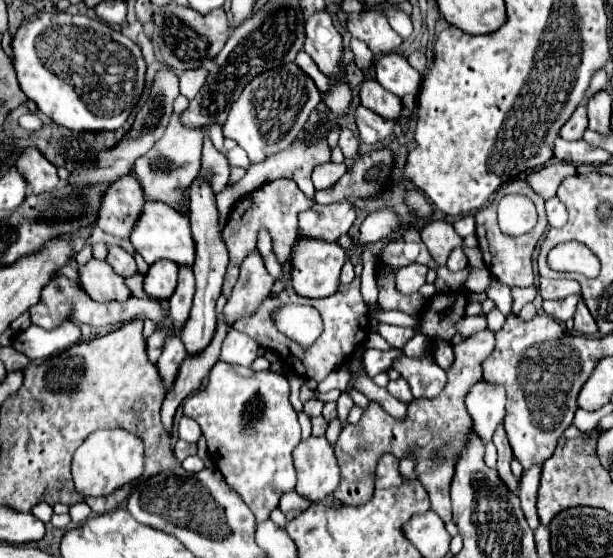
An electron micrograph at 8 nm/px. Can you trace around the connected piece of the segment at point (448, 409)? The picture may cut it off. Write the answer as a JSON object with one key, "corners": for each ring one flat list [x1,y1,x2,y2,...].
{"corners":[[484,329,460,345,454,345,454,365,448,369,448,383,444,391,434,399,414,399,408,405,406,421,398,421,388,415,376,401,370,401,362,419,356,425,346,425,336,441,336,457,342,471,340,485,334,491,334,499,346,505,364,505,374,493,376,463,384,453,392,453,398,459,412,455,418,459,418,479,430,495,430,509,440,515,442,521,452,519,450,509,450,481,454,477,456,457,462,451,466,433,472,431,472,419,464,407,466,391,482,379,482,361,494,349,494,333]]}

